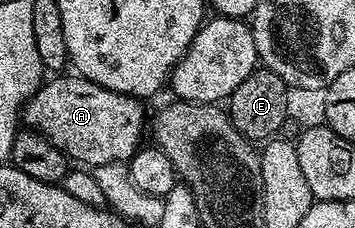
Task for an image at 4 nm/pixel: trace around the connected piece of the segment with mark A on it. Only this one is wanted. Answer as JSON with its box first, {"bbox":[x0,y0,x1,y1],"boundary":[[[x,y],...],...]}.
{"bbox":[22,73,146,168],"boundary":[[[76,73],[66,74],[49,78],[28,98],[22,112],[23,122],[45,135],[69,160],[85,168],[131,159],[142,146],[140,138],[146,135],[145,104],[135,95],[111,91],[94,81],[81,79]]]}

